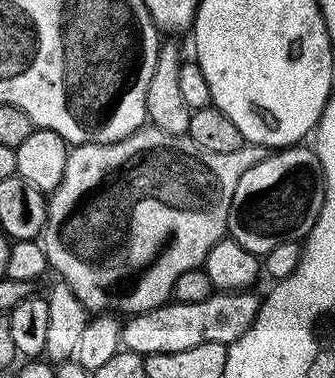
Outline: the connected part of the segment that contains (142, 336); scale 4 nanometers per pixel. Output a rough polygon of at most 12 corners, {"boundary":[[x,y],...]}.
{"boundary":[[217,291],[128,318],[122,346],[170,353],[230,346],[262,298]]}

